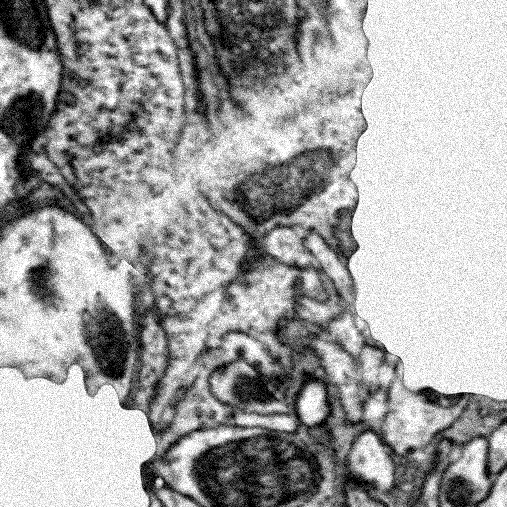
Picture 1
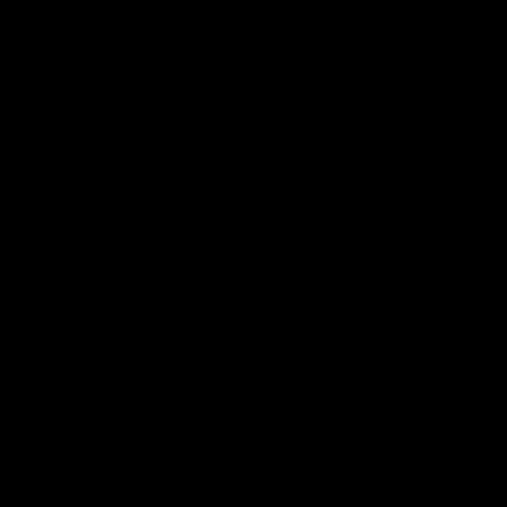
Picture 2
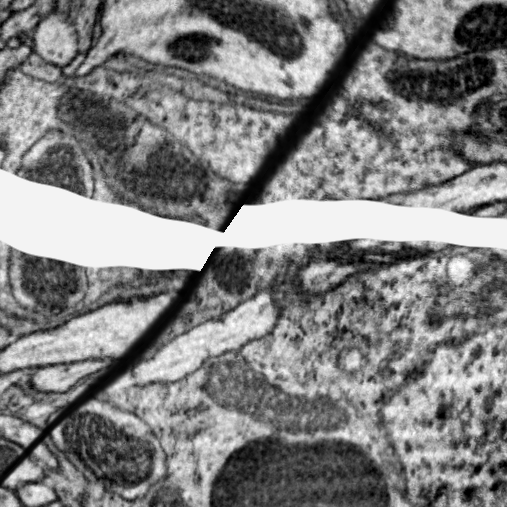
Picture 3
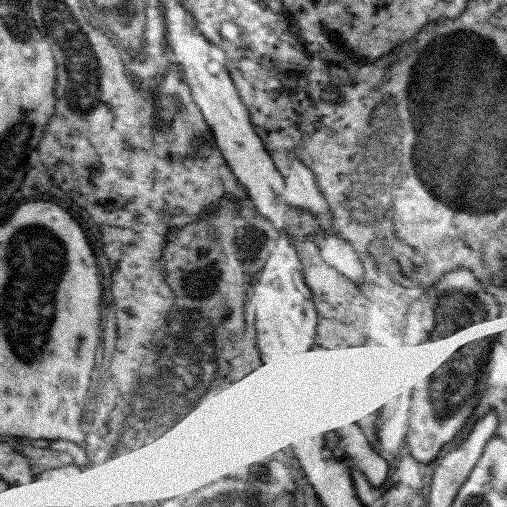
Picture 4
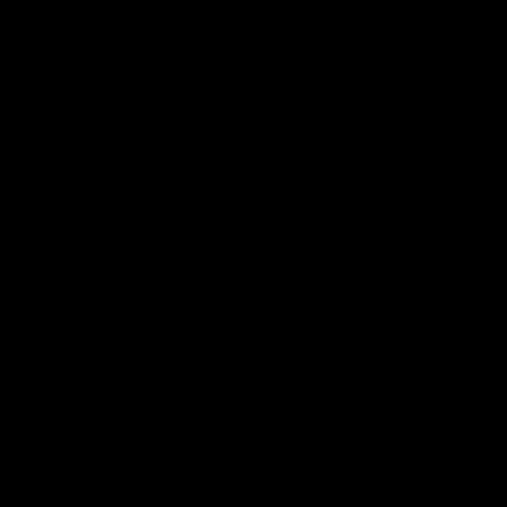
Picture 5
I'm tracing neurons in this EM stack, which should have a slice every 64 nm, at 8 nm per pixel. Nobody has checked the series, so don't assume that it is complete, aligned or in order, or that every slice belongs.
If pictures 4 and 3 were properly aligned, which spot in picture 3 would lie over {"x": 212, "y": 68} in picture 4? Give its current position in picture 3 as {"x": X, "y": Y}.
{"x": 424, "y": 248}

